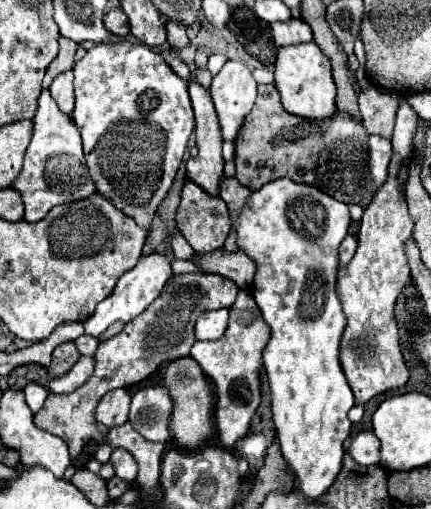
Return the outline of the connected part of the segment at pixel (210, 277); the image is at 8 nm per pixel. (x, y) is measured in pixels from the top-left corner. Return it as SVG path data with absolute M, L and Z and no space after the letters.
M185 273L173 275L165 289L159 293L157 301L149 305L149 309L137 315L125 329L105 341L99 341L95 353L95 373L81 385L77 391L69 395L53 395L49 393L43 409L35 415L35 425L43 431L49 431L61 437L69 445L71 459L75 459L83 445L89 441L105 441L95 425L95 407L107 391L117 387L131 387L143 379L147 379L163 361L175 361L179 357L187 357L191 345L195 343L193 325L203 311L231 307L237 297L237 285L231 279L213 273Z

